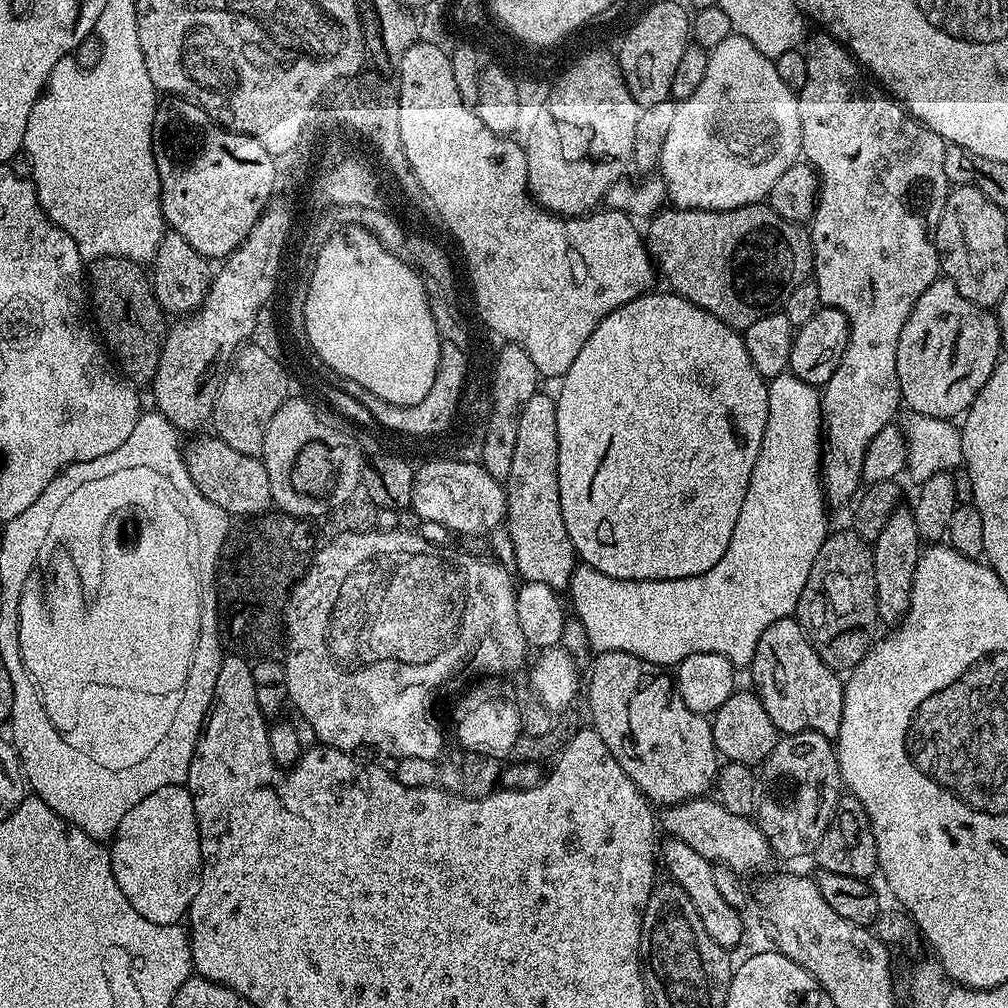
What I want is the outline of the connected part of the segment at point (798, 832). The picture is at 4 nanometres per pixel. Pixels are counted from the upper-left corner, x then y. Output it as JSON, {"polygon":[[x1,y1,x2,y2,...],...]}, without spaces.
{"polygon":[[789,732,781,735,774,750,764,760,762,771,762,795,755,806,754,819,760,825,768,845,777,857,811,857,822,842,822,834,826,834,826,826,830,826,830,818,842,795,840,767,836,761,833,741,817,732]]}

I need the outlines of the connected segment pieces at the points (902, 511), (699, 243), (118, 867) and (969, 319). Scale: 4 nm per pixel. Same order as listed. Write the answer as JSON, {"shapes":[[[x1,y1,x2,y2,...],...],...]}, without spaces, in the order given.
{"shapes":[[[901,506,890,514,890,522,882,526,882,534,871,545,874,558,874,582,876,583,876,609,883,623,895,625,908,615,912,579,916,563,922,551,918,526,912,517,911,507]],[[767,203,747,204,734,210,698,210,665,207,647,221,646,247,659,275,668,279,667,287,677,296,694,302,714,314,726,326,743,330,754,326,758,318,779,312,786,298,813,275,812,242,799,223,782,218]],[[164,786,144,798,122,818,109,852,115,881,138,914,160,927,183,921,197,896,201,874,200,831,187,787]],[[938,278,930,285,924,293,916,300,908,314,906,326,902,326,902,334,898,338,898,358,896,365,898,366,898,382,900,383,900,394,905,405,912,407,911,411,918,416,933,416,934,418,942,418,943,420,952,420,961,414,967,413,972,403,976,400,977,394,984,389,984,383,992,376,992,372,996,369,998,361,1001,359,1000,353,1002,341,1000,338,1000,327,996,321,995,315,989,309,981,308,980,305,970,302,966,298,962,298,962,294,956,288,955,282,947,278]]]}

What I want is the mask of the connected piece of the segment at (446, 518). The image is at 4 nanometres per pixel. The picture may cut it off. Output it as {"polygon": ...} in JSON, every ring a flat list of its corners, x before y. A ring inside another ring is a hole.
{"polygon":[[438,458,417,467,410,506,423,521,446,525,451,533,487,535,507,517,507,493,505,487,477,461]]}

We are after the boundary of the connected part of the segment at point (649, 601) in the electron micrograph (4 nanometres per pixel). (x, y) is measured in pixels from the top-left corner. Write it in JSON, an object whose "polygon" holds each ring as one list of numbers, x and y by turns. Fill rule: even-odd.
{"polygon":[[791,370,771,377,768,380,768,417,766,418,766,434,762,438,762,450,758,450,758,462,754,462,754,474,750,474,750,486,746,486,746,498,742,498,742,511,738,514,738,522,734,526,734,534,730,534,730,546,726,546,726,554,718,558,710,570,701,576,678,578,677,580,619,580,610,578,598,570,587,566,577,566,566,589,566,595,572,599,575,619,580,620,586,630,586,638,593,653,625,652,634,654,651,664,679,666,690,654,709,652,722,654,737,670,747,669,754,658,754,650,758,650,758,638,762,638,762,630,782,618,792,616,798,606,798,598,802,594,802,586,806,586,806,578,810,578,810,566,814,566,814,558,818,558,818,550,822,550,822,542,830,534,828,528,828,512,824,509,826,497,822,483,822,413,820,402,822,396,817,385,802,382]]}

